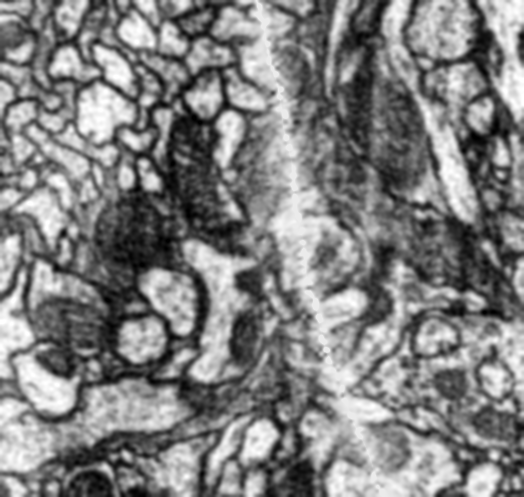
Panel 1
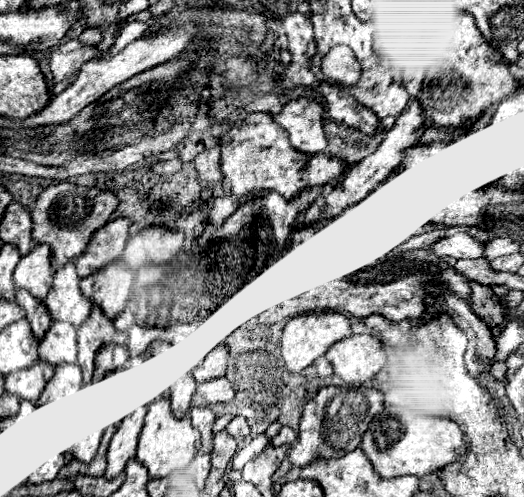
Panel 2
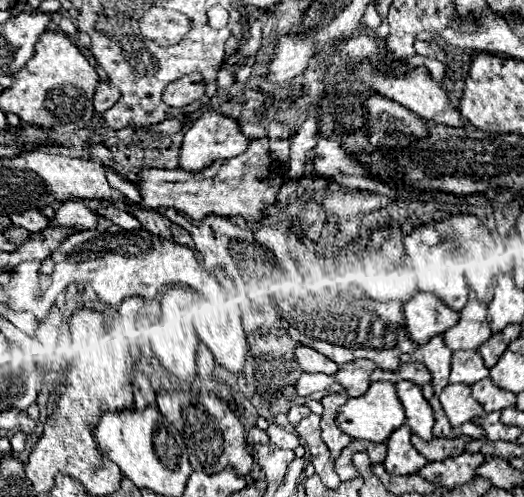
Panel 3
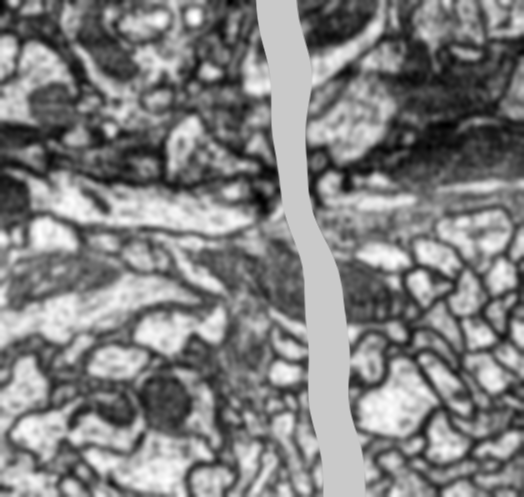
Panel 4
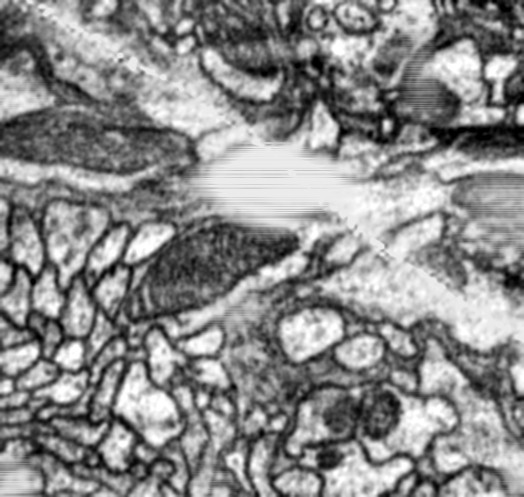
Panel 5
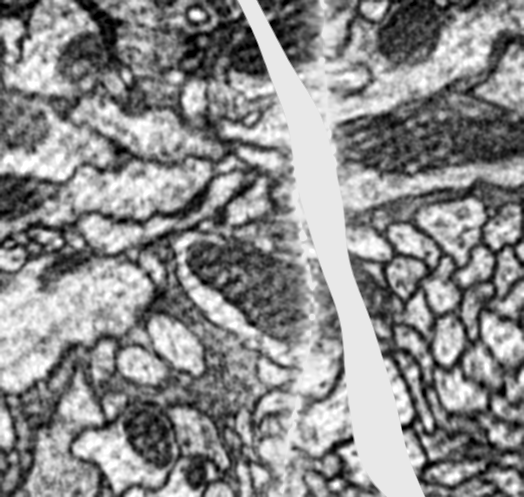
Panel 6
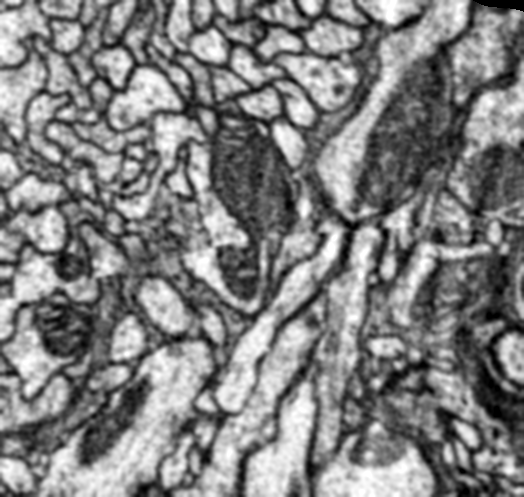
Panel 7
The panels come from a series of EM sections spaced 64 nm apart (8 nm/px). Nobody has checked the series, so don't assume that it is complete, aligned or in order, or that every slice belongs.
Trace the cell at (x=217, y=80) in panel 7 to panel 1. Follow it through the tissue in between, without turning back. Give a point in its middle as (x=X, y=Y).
(x=175, y=78)

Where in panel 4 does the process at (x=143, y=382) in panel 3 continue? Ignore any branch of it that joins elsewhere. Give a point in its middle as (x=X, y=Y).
(x=64, y=393)

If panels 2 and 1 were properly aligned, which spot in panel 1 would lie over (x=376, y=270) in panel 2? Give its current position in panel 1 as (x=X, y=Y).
(x=247, y=353)

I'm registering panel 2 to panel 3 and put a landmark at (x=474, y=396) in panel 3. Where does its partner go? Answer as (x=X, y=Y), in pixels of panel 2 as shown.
(x=49, y=376)

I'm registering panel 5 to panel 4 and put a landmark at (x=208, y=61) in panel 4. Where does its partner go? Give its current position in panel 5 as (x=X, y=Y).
(x=303, y=59)

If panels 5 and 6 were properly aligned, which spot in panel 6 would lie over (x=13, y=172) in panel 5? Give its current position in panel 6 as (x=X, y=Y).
(x=522, y=176)

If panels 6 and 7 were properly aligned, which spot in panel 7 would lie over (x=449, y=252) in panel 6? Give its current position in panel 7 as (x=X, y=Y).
(x=288, y=70)

